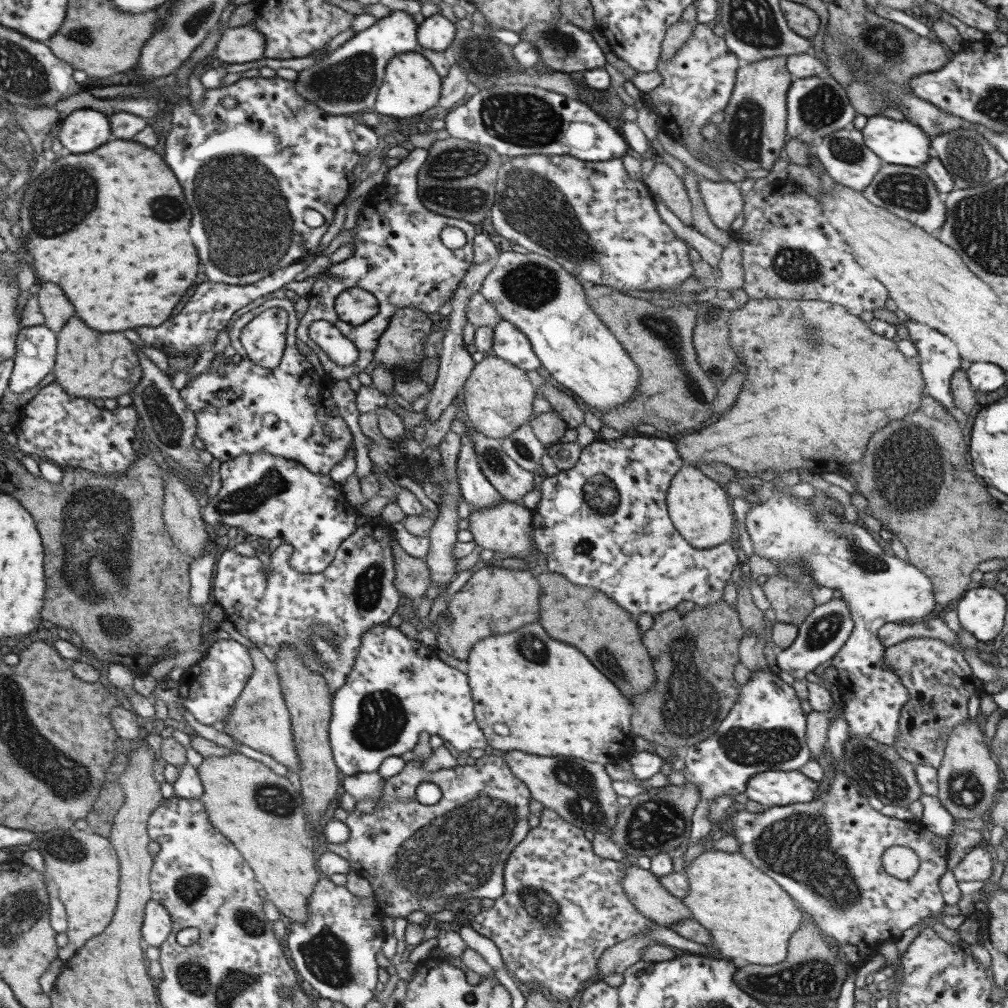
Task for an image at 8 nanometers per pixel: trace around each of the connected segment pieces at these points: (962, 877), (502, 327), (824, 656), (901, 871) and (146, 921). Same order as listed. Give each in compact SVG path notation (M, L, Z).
M983 845L973 847L952 869L958 884L981 884L991 874L992 854Z
M500 319L492 329L491 354L524 370L539 368L540 362L531 350L527 337L510 322Z
M837 595L821 604L814 606L814 609L803 619L801 624L797 625L797 634L793 642L782 650L776 651L776 665L774 668L785 670L793 678L804 678L807 672L811 672L817 668L818 664L829 660L843 646L847 636L853 628L853 620L843 598Z
M890 846L883 851L881 862L884 871L899 880L911 878L918 869L918 856L906 846Z
M149 899L145 905L140 933L145 947L159 948L171 935L171 921L162 904Z

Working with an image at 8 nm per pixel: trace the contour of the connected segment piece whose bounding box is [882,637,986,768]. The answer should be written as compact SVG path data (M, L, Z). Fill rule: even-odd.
M906 638L897 644L884 647L882 661L886 668L890 668L895 676L899 677L900 683L905 687L908 694L907 702L900 708L897 736L895 736L895 744L892 747L909 764L926 764L931 768L937 768L944 753L949 731L968 716L966 704L969 696L977 694L980 698L983 693L986 693L983 690L983 682L972 675L970 666L962 652L934 638Z

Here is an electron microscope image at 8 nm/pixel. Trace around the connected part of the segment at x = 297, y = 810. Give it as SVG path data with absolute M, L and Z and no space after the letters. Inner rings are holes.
M240 753L203 758L196 768L202 784L200 800L209 824L218 830L239 851L253 871L254 878L263 887L262 893L285 921L308 923L306 900L314 884L323 878L313 858L314 832L306 828L305 810L297 782L273 773L259 761Z

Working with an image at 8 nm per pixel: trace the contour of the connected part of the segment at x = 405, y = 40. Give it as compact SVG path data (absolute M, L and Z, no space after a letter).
M391 11L389 16L377 19L368 28L355 33L319 63L297 72L293 83L296 95L315 103L315 108L331 116L351 116L352 113L369 111L375 102L387 61L399 53L414 51L418 46L416 34L416 24L411 15Z

